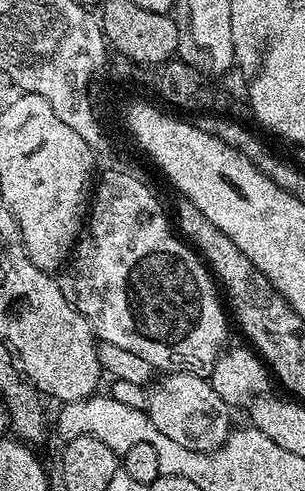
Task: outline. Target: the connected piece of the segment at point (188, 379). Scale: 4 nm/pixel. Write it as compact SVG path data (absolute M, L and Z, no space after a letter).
M168 372L157 377L148 390L146 413L162 436L199 454L216 450L227 440L234 426L228 415L231 414L230 407L218 392L214 392L211 381L196 372Z

